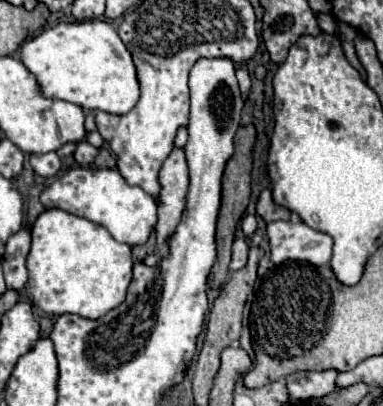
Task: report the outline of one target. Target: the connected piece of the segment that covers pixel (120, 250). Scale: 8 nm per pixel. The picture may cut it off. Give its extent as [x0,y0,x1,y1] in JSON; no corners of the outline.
[26,209,132,319]

